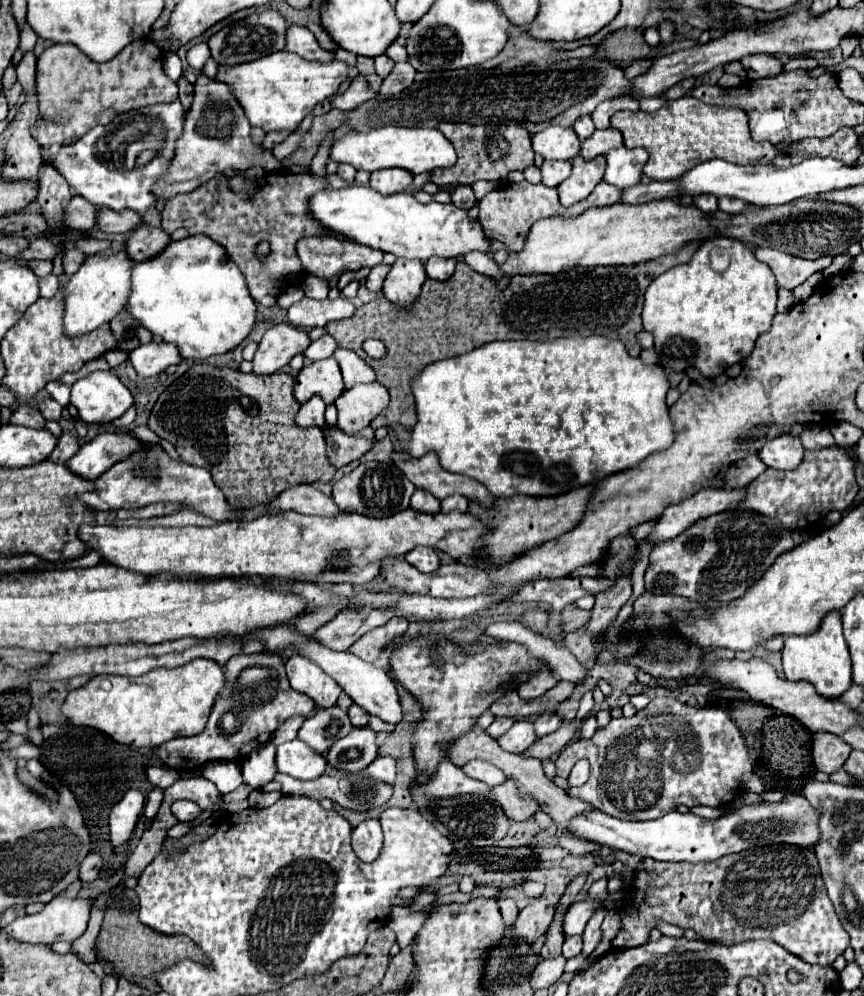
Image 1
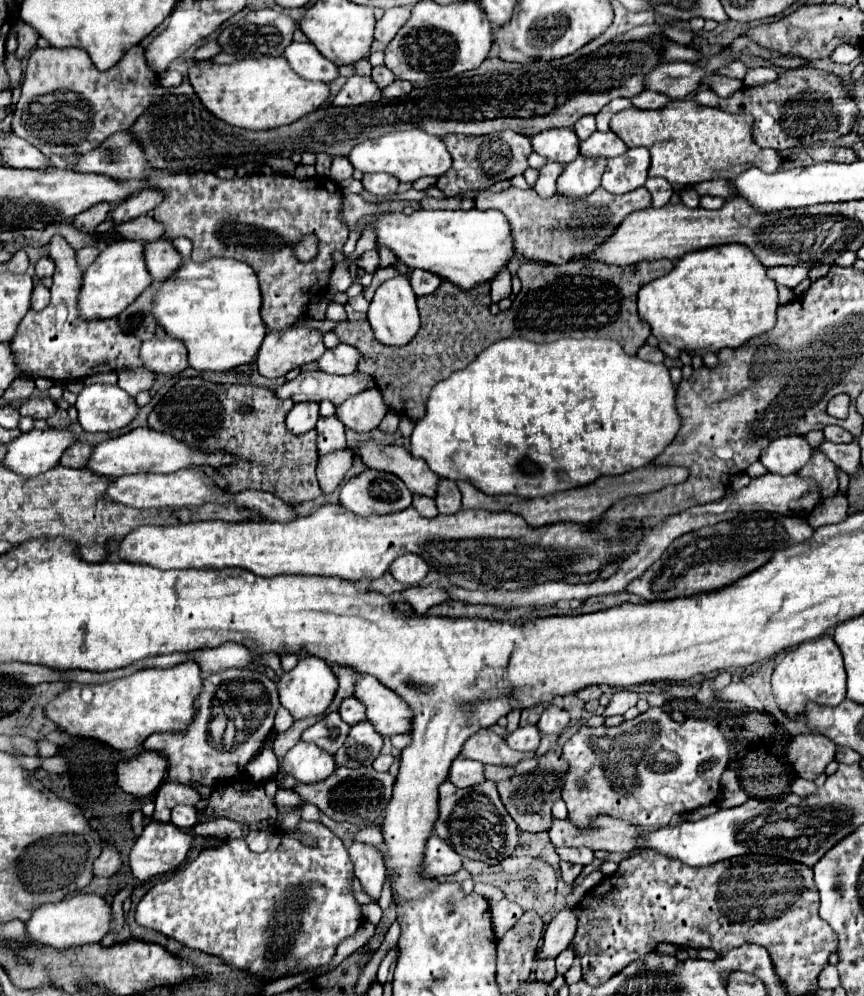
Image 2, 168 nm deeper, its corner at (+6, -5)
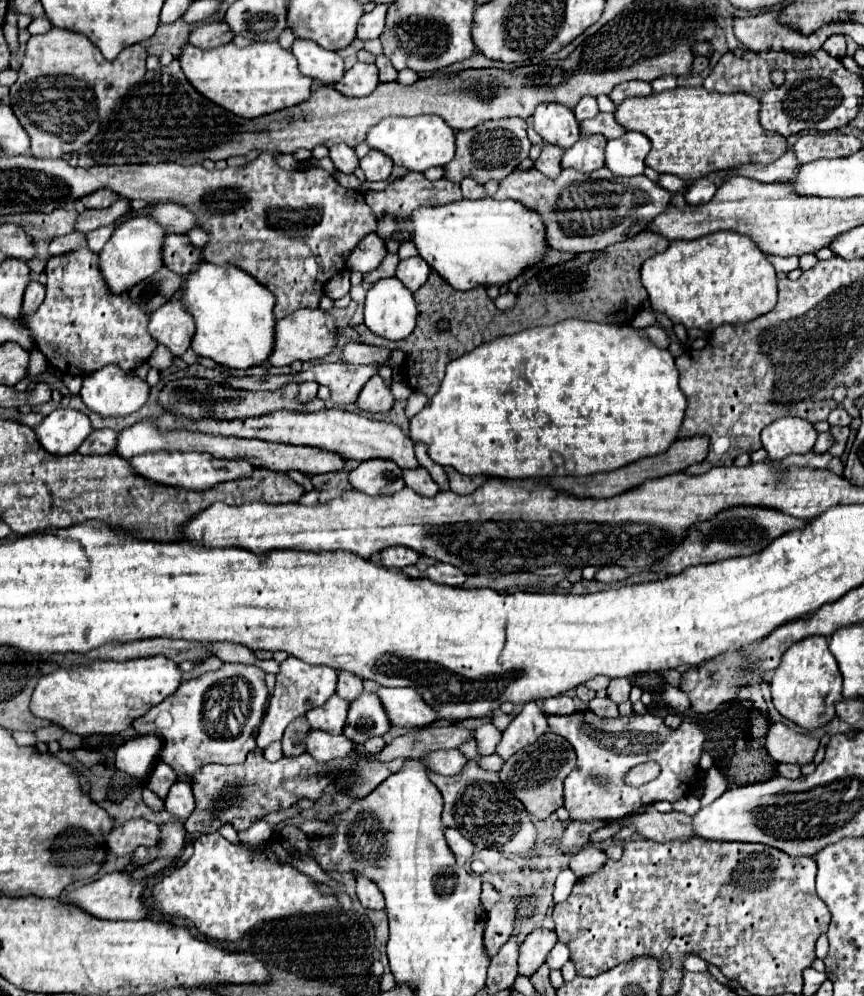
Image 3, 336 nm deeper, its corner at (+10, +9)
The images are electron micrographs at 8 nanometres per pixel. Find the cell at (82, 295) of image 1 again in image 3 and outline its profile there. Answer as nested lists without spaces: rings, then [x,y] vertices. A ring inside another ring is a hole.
[[[148,214],[130,218],[128,222],[120,224],[112,238],[106,242],[104,250],[100,252],[100,270],[104,274],[104,280],[108,288],[114,294],[126,292],[138,282],[146,280],[152,276],[156,270],[162,268],[164,258],[162,258],[162,246],[164,246],[164,228]]]

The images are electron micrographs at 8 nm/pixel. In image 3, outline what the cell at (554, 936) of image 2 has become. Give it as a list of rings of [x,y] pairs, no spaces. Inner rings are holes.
[[[538,928],[520,946],[520,956],[518,956],[518,974],[530,978],[542,964],[546,954],[552,950],[552,946],[558,942],[556,932]]]

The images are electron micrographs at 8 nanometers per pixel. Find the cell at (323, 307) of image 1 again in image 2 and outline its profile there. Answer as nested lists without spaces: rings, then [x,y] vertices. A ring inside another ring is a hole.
[[[330,302],[330,304],[328,304],[328,308],[326,308],[326,318],[328,318],[328,320],[334,320],[334,322],[346,320],[344,306],[342,306],[342,304],[338,304],[338,302]]]

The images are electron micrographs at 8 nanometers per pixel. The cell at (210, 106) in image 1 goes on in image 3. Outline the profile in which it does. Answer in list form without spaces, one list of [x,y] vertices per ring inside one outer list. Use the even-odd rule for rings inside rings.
[[[114,202],[110,208],[104,208],[104,210],[84,210],[82,214],[78,214],[78,220],[74,224],[74,228],[78,232],[92,232],[96,228],[102,228],[102,226],[108,226],[112,222],[116,222],[122,214],[126,214],[130,210],[130,202]]]

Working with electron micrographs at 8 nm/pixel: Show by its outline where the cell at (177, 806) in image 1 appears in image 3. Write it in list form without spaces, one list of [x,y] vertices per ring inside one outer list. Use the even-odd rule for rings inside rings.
[[[176,782],[168,792],[168,796],[164,798],[164,802],[170,814],[174,814],[180,820],[188,818],[194,810],[194,794],[190,782]]]

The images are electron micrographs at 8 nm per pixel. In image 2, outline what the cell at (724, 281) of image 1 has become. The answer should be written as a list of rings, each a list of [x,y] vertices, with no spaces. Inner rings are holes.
[[[724,244],[694,250],[680,258],[666,276],[648,282],[638,292],[638,314],[646,324],[650,324],[652,334],[658,338],[658,348],[670,360],[676,360],[682,352],[718,354],[722,348],[738,348],[750,338],[766,334],[768,330],[774,328],[776,308],[778,308],[776,284],[766,276],[766,268],[744,244]]]

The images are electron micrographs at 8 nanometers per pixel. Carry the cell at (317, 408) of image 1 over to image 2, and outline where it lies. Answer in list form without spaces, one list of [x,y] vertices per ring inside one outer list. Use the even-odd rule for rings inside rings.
[[[300,402],[294,404],[294,408],[290,410],[288,418],[286,418],[286,426],[292,434],[304,434],[308,430],[312,430],[318,422],[320,414],[318,414],[318,404],[316,402]]]

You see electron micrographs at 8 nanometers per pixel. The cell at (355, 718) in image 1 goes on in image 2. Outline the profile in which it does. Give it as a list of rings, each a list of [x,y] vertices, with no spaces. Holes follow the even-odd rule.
[[[350,696],[350,698],[346,698],[344,702],[342,702],[342,706],[340,706],[340,716],[344,718],[344,722],[346,724],[350,724],[350,726],[356,726],[358,722],[362,722],[366,716],[364,716],[364,706],[354,698],[354,696]]]

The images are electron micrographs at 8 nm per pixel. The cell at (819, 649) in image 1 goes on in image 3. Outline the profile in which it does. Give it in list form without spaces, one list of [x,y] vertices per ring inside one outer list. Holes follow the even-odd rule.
[[[824,636],[804,638],[788,648],[780,666],[770,680],[772,700],[776,710],[804,730],[816,730],[836,716],[836,704],[842,700],[842,674],[828,650]]]

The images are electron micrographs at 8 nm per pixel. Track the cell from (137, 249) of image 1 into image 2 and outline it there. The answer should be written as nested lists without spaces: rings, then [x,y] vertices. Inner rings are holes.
[[[158,238],[154,242],[144,244],[144,262],[146,262],[150,276],[156,282],[160,282],[160,280],[172,276],[172,272],[180,266],[182,256],[176,252],[176,248],[172,246],[170,240]]]

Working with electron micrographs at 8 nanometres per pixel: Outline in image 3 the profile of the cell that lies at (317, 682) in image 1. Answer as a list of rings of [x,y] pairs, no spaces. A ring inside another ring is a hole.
[[[288,656],[280,664],[280,672],[276,674],[276,686],[272,692],[272,698],[268,702],[264,720],[260,724],[260,730],[256,734],[258,748],[266,748],[270,742],[276,742],[282,738],[284,728],[298,716],[304,716],[308,710],[324,704],[336,690],[336,670],[330,666],[312,666],[306,664],[294,656]]]

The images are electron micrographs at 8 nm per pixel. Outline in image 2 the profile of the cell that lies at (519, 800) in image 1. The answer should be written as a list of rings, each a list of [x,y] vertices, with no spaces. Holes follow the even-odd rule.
[[[548,750],[542,756],[542,766],[538,766],[532,774],[526,776],[514,776],[510,780],[498,782],[498,792],[500,798],[508,810],[508,814],[514,818],[514,822],[518,824],[520,830],[528,830],[528,832],[542,832],[548,830],[552,824],[552,804],[556,798],[560,798],[560,790],[562,790],[562,778],[568,770],[568,764],[564,762],[564,758],[560,754],[556,754],[554,750]]]

